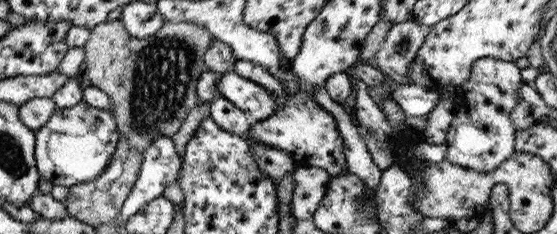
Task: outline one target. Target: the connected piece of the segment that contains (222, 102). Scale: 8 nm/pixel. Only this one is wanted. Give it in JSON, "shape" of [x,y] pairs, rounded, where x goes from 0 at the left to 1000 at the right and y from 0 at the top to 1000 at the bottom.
{"shape":[[[402,419],[382,423],[373,453],[373,474],[373,500],[413,573],[434,585],[449,547],[449,509]]]}

